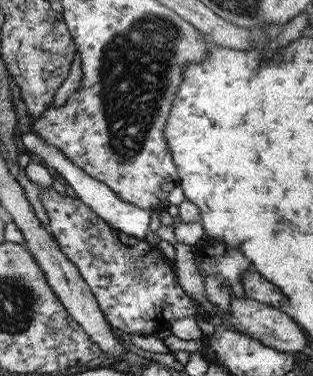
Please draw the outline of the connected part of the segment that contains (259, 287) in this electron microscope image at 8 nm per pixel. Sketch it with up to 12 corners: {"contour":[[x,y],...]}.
{"contour":[[252,268],[243,273],[247,298],[278,309],[288,297]]}

